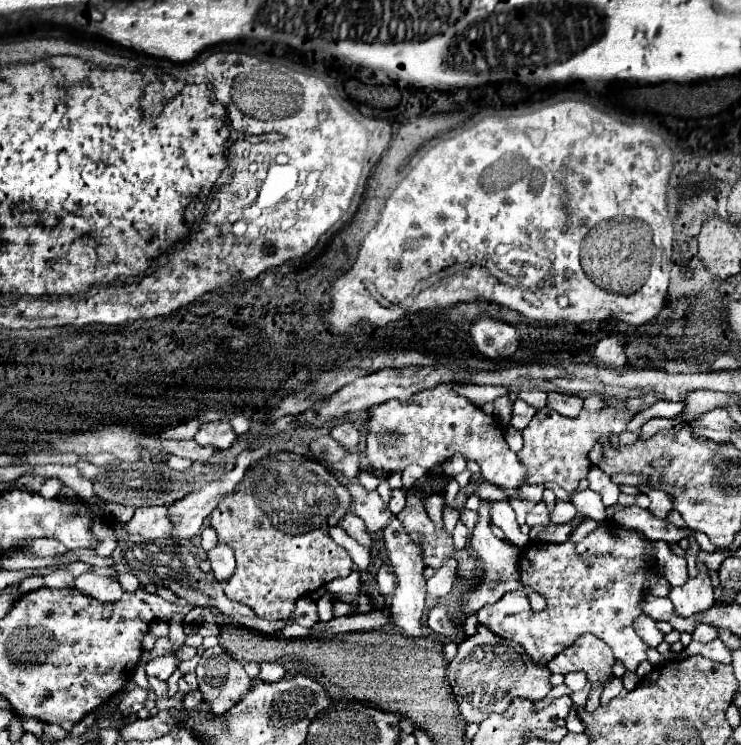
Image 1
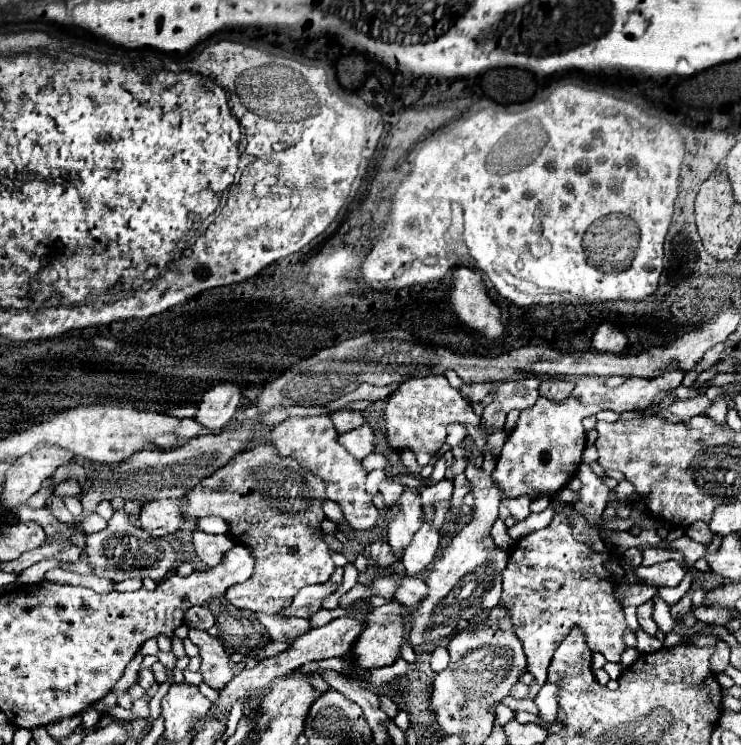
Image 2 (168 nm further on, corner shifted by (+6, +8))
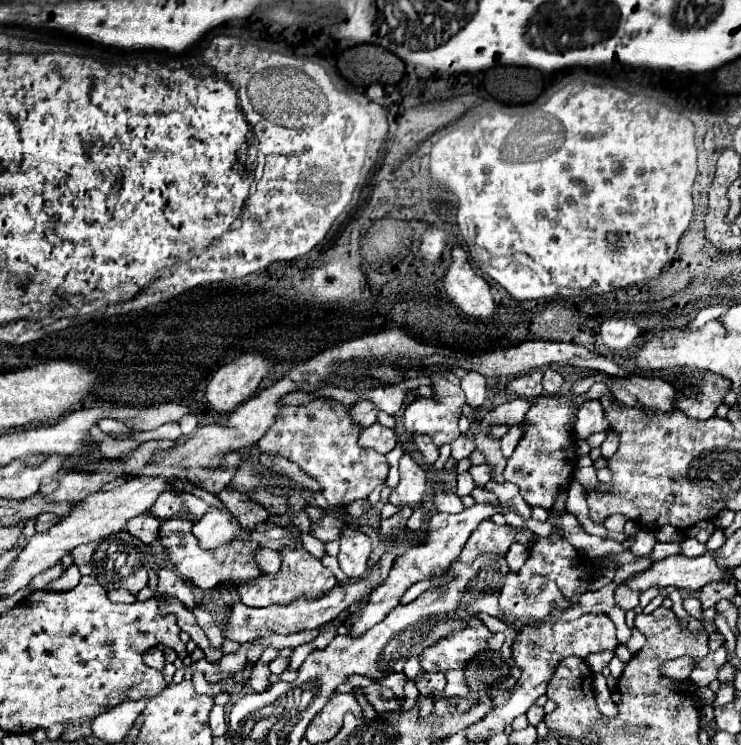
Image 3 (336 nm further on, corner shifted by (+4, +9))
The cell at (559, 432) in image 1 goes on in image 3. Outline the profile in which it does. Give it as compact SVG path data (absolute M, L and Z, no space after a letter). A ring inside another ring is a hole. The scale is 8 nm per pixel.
M567 392L563 396L541 396L535 400L535 404L531 406L531 410L525 414L525 422L529 424L519 446L515 448L513 456L507 460L507 466L503 470L503 478L507 482L513 482L519 486L521 490L521 496L525 498L525 502L529 506L541 506L541 508L551 508L559 490L565 488L569 482L571 482L571 476L573 476L573 470L575 470L575 438L573 438L573 432L569 428L569 420L571 420L571 414L575 414L575 408L571 406L573 402L573 392Z

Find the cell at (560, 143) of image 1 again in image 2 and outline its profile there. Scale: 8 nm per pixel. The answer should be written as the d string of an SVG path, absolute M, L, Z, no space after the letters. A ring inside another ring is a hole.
M563 85L555 89L547 97L547 101L541 101L539 105L519 111L519 113L481 109L469 115L461 125L445 133L439 133L421 145L411 173L401 181L399 189L391 197L391 209L381 227L381 233L375 239L371 239L367 255L363 257L357 269L359 277L373 291L391 291L391 289L403 289L403 287L413 287L421 283L437 283L455 265L467 265L467 267L477 267L479 271L483 271L491 279L499 295L509 299L517 307L549 305L549 303L583 305L583 303L619 301L619 299L643 301L645 297L655 293L659 275L663 269L663 241L665 241L665 235L667 235L667 229L673 217L673 203L679 193L677 177L679 177L683 153L685 153L683 137L667 121L649 117L647 113L637 109L637 105L633 103L615 99L599 91L587 91L577 85Z

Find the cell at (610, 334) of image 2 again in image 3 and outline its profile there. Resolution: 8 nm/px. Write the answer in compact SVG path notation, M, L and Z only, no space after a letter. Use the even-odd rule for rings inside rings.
M607 318L601 324L601 340L611 350L625 350L639 334L641 328L631 318Z

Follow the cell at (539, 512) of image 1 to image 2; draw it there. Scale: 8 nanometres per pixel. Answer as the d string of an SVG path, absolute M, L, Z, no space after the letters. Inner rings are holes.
M523 495L523 497L517 497L517 499L505 499L505 505L509 507L509 511L511 511L511 515L515 517L515 519L525 519L531 511L529 511L529 503L531 503L531 499L527 497L527 495Z

